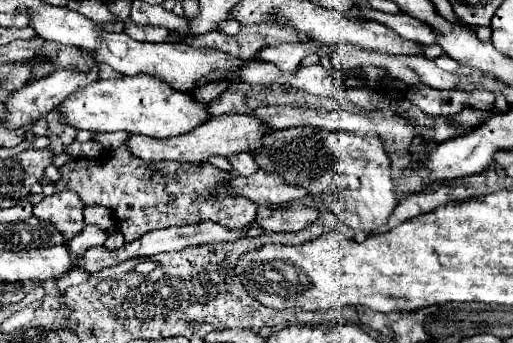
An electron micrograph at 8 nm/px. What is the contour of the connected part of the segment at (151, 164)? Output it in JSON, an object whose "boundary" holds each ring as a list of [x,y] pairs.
{"boundary":[[[126,145],[106,151],[98,159],[76,159],[74,163],[62,165],[62,181],[56,183],[56,189],[60,187],[72,187],[84,201],[84,205],[102,205],[114,213],[116,227],[122,231],[126,243],[140,239],[144,233],[154,229],[164,229],[172,225],[192,225],[202,219],[212,219],[226,227],[246,227],[256,219],[258,203],[252,203],[250,199],[244,199],[240,195],[232,193],[230,175],[210,163],[192,165],[192,163],[180,163],[180,161],[144,161],[130,153]]]}

